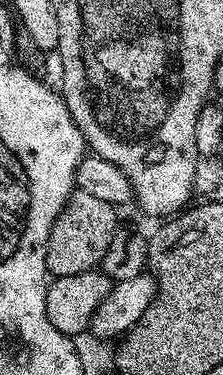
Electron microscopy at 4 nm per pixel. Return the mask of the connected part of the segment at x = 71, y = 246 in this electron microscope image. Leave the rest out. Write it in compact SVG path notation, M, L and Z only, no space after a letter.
M75 189L69 200L52 224L52 232L46 245L47 275L76 276L76 272L88 272L101 267L104 252L108 252L108 244L112 244L112 236L120 224L119 212L112 203L105 203L87 192Z

